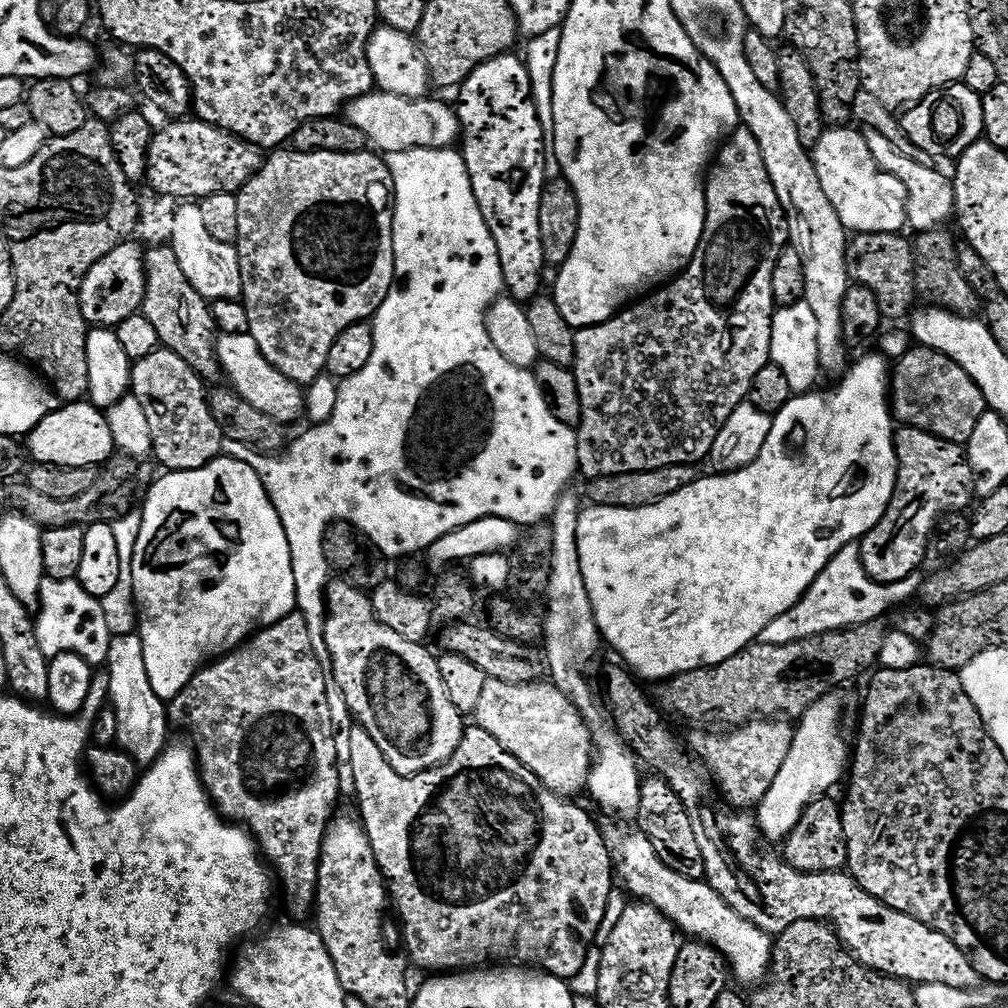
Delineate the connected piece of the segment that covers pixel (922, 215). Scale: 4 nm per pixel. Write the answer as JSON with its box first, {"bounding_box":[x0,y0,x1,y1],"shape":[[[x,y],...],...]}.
{"bounding_box":[864,128,956,232],"shape":[[[873,128],[864,132],[866,146],[870,146],[870,154],[874,154],[874,162],[878,162],[878,166],[883,172],[894,174],[894,178],[898,178],[898,182],[902,182],[902,186],[906,186],[906,194],[908,195],[908,222],[907,227],[913,228],[916,232],[928,232],[935,224],[944,224],[947,220],[953,219],[956,211],[956,195],[954,194],[954,186],[949,177],[944,177],[936,168],[924,164],[923,159],[915,160],[909,156],[903,156],[897,148],[892,147],[892,143],[878,134],[878,130]]]}

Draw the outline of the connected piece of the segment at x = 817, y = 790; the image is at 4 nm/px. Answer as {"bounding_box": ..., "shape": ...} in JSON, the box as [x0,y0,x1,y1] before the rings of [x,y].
{"bounding_box":[754,694,844,841],"shape":[[[827,694],[799,717],[792,734],[790,754],[786,754],[786,762],[782,762],[778,778],[774,778],[770,790],[766,790],[755,809],[754,817],[759,825],[759,835],[765,841],[787,840],[804,809],[817,799],[818,794],[831,793],[828,791],[838,778],[843,752],[844,740],[840,737],[840,700],[836,694]]]}

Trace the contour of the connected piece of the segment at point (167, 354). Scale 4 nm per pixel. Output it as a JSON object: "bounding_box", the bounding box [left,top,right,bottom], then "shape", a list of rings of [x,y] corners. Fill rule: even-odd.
{"bounding_box":[130,346,226,472],"shape":[[[161,346],[146,354],[146,358],[135,361],[131,370],[130,392],[142,402],[142,410],[150,421],[152,451],[157,465],[160,463],[168,472],[198,470],[221,455],[220,447],[226,444],[226,437],[208,404],[209,389],[185,360]]]}

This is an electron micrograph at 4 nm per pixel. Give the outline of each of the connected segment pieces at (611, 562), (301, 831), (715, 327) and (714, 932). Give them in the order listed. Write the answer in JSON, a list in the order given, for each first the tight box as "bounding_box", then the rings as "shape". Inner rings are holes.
[{"bounding_box":[576,355,896,682],"shape":[[[883,355],[864,356],[856,365],[849,367],[843,373],[840,385],[833,392],[828,392],[825,396],[816,396],[817,394],[796,394],[791,400],[786,402],[786,406],[782,406],[782,410],[772,416],[772,429],[770,430],[770,438],[766,438],[766,446],[762,446],[762,454],[758,454],[758,458],[754,458],[754,462],[750,462],[750,466],[746,466],[737,472],[727,474],[707,474],[701,475],[690,486],[682,486],[682,490],[678,490],[674,494],[670,494],[666,498],[662,498],[656,504],[650,506],[642,506],[641,508],[597,508],[595,506],[585,507],[585,512],[579,513],[576,521],[576,541],[578,542],[578,563],[582,566],[582,578],[584,585],[590,596],[592,609],[596,615],[596,624],[600,628],[600,635],[608,644],[621,656],[623,663],[641,681],[656,680],[655,682],[663,682],[671,680],[673,676],[689,672],[690,670],[698,670],[699,668],[713,668],[722,662],[726,662],[726,658],[734,658],[743,648],[747,648],[749,644],[759,641],[762,630],[766,630],[766,626],[770,622],[774,622],[774,618],[778,618],[782,614],[786,614],[786,610],[790,610],[798,603],[808,592],[808,587],[816,580],[818,574],[822,574],[822,570],[835,558],[838,550],[842,550],[847,544],[855,544],[864,539],[864,535],[870,530],[874,530],[874,526],[878,526],[880,519],[886,514],[886,510],[892,501],[892,495],[896,489],[896,442],[894,439],[894,417],[890,411],[890,364]]]},{"bounding_box":[167,611,342,916],"shape":[[[295,611],[276,624],[261,628],[259,632],[249,636],[240,647],[232,649],[231,652],[219,657],[215,662],[201,668],[196,677],[167,705],[167,710],[169,721],[175,727],[177,724],[178,727],[185,728],[192,735],[193,742],[191,741],[191,743],[194,745],[200,782],[204,785],[204,791],[207,792],[216,811],[220,813],[223,819],[247,829],[252,839],[256,841],[263,859],[270,865],[271,871],[278,881],[279,891],[280,888],[284,891],[284,900],[288,903],[289,910],[296,916],[304,916],[307,912],[311,913],[316,902],[316,883],[319,881],[319,862],[323,838],[327,832],[328,824],[331,823],[338,808],[336,803],[340,800],[342,773],[339,765],[336,764],[325,672],[315,656],[314,647],[311,646],[310,635],[303,614],[300,611]]]},{"bounding_box":[574,127,790,481],"shape":[[[737,127],[736,131],[721,143],[714,157],[714,163],[706,176],[706,195],[709,201],[704,237],[687,268],[679,276],[667,281],[663,286],[657,287],[651,294],[637,299],[636,305],[633,303],[631,306],[617,311],[616,315],[611,316],[606,322],[595,324],[589,328],[581,328],[575,333],[574,371],[578,382],[578,398],[582,398],[582,418],[576,428],[578,472],[581,477],[584,475],[585,481],[606,478],[614,474],[634,474],[642,470],[658,470],[679,464],[696,466],[699,465],[699,460],[707,461],[710,450],[714,446],[714,438],[718,438],[726,418],[730,418],[730,414],[734,414],[734,410],[739,404],[747,401],[748,391],[752,389],[754,378],[758,378],[758,370],[762,370],[762,366],[766,366],[772,359],[772,316],[778,307],[772,293],[774,262],[778,262],[778,254],[782,254],[782,250],[789,247],[790,241],[787,218],[779,204],[775,188],[771,184],[770,174],[767,173],[766,165],[763,162],[761,147],[748,128]],[[736,219],[744,220],[752,244],[740,244],[738,237],[724,236],[723,224],[728,224],[731,220]],[[752,259],[756,259],[752,268],[740,268],[743,264],[750,263]]]},{"bounding_box":[616,831,773,985],"shape":[[[633,831],[616,850],[616,872],[635,899],[655,906],[689,939],[711,944],[723,954],[731,975],[744,984],[759,985],[771,968],[773,937],[754,923],[742,918],[705,880],[688,879],[670,870],[640,831]]]}]

